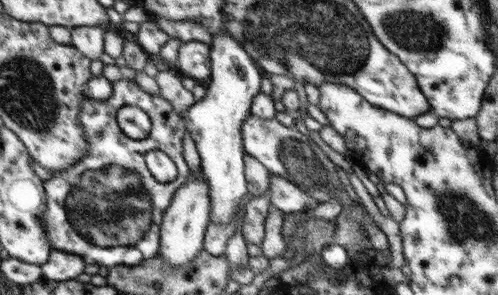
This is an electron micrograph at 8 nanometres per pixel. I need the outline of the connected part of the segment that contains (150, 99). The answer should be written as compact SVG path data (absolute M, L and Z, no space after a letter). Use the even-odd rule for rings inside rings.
M129 79L115 81L112 97L107 100L86 98L80 119L86 130L87 142L90 144L88 155L74 168L52 172L54 176L44 181L48 194L44 221L50 234L52 250L79 255L88 265L101 266L106 271L119 265L139 266L141 262L156 258L162 248L163 219L166 210L173 200L173 194L191 172L182 155L182 138L186 131L184 120L171 108L166 98L160 94L148 94L137 82ZM123 106L138 106L150 117L151 131L146 138L133 140L119 128L117 112ZM150 150L162 150L174 162L176 177L171 182L162 183L153 176L151 168L146 163L146 154Z

